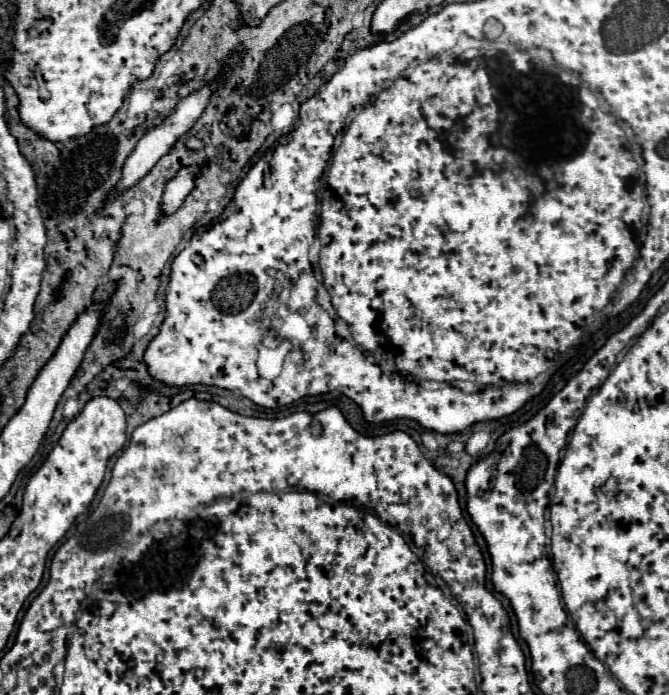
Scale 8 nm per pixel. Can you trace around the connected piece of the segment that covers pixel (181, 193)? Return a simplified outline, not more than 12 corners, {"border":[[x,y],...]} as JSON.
{"border":[[186,166],[166,184],[166,214],[186,200],[194,188],[198,166]]}

